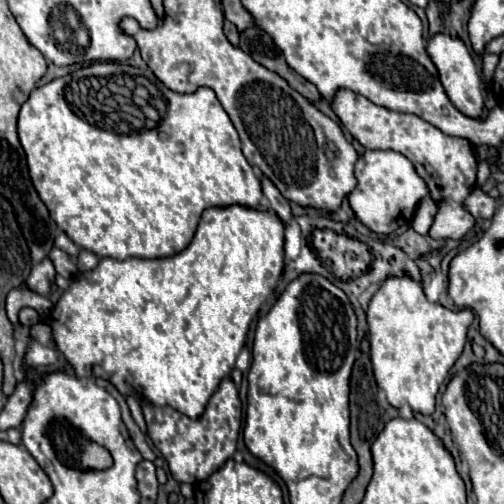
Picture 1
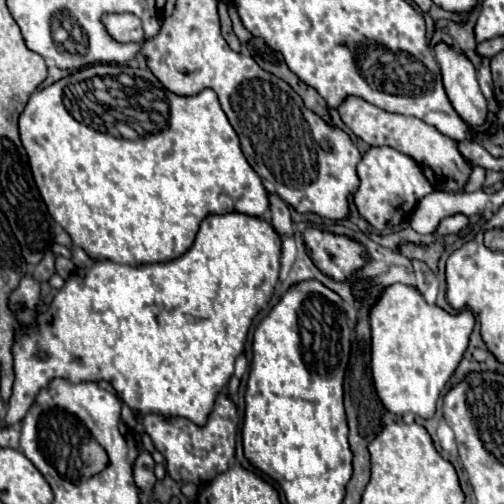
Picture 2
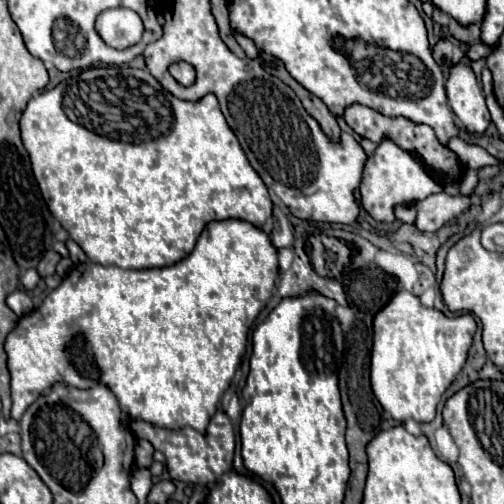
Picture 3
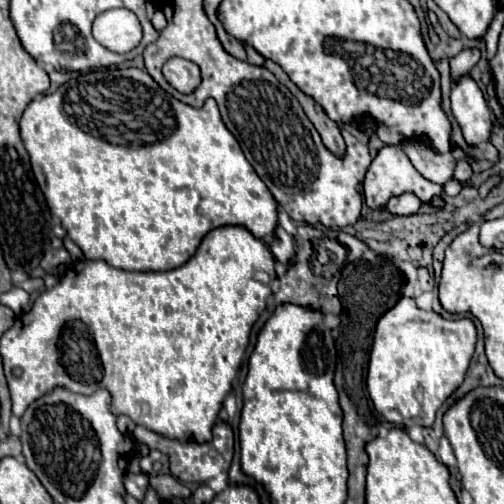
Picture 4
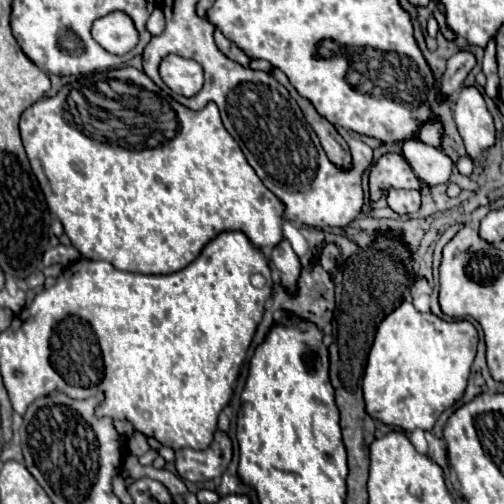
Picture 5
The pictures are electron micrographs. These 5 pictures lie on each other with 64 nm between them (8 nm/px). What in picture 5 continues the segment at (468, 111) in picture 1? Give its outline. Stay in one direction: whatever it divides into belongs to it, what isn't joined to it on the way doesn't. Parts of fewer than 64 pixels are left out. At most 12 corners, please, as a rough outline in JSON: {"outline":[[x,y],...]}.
{"outline":[[462,88],[454,120],[472,160],[496,142],[478,88]]}

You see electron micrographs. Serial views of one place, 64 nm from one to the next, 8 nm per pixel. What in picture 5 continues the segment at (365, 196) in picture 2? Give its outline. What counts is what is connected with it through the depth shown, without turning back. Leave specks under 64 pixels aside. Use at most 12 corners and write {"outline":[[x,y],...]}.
{"outline":[[384,154],[370,172],[370,198],[388,188],[422,188],[400,154]]}

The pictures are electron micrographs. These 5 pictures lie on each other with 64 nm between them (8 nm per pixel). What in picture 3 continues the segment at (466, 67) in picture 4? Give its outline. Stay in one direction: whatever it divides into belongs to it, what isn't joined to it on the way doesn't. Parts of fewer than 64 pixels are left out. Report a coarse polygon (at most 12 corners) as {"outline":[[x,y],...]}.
{"outline":[[474,44],[468,48],[464,58],[480,60],[486,58],[492,48],[486,44]]}

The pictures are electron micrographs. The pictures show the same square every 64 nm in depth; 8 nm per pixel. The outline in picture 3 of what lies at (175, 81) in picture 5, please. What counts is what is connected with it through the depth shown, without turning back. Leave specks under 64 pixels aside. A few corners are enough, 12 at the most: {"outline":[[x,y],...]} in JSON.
{"outline":[[188,62],[170,64],[168,72],[180,86],[196,82],[196,70]]}

